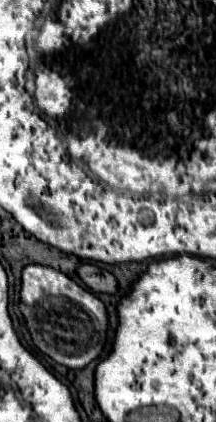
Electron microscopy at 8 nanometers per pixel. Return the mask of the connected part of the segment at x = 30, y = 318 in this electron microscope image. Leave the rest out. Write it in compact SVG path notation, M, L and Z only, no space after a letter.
M39 264L23 268L21 312L27 320L35 346L57 364L81 370L97 360L105 350L109 332L107 306L95 294L87 292L87 288L79 286L59 270Z

